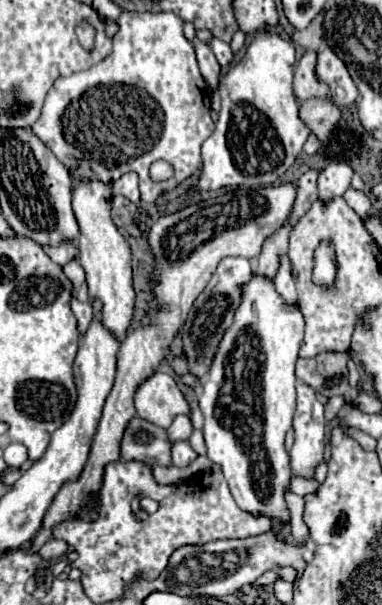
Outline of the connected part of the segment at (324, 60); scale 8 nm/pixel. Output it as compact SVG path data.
M324 47L318 51L318 63L316 63L316 75L320 81L328 83L330 87L330 99L336 105L350 105L358 99L358 89L340 57L332 53L330 47Z

